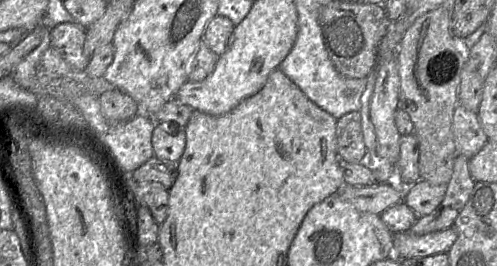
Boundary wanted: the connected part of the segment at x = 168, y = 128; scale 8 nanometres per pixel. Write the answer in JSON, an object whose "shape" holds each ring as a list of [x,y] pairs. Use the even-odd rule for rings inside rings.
{"shape":[[[163,122],[152,133],[154,156],[161,160],[178,162],[186,145],[185,127],[173,122]]]}

